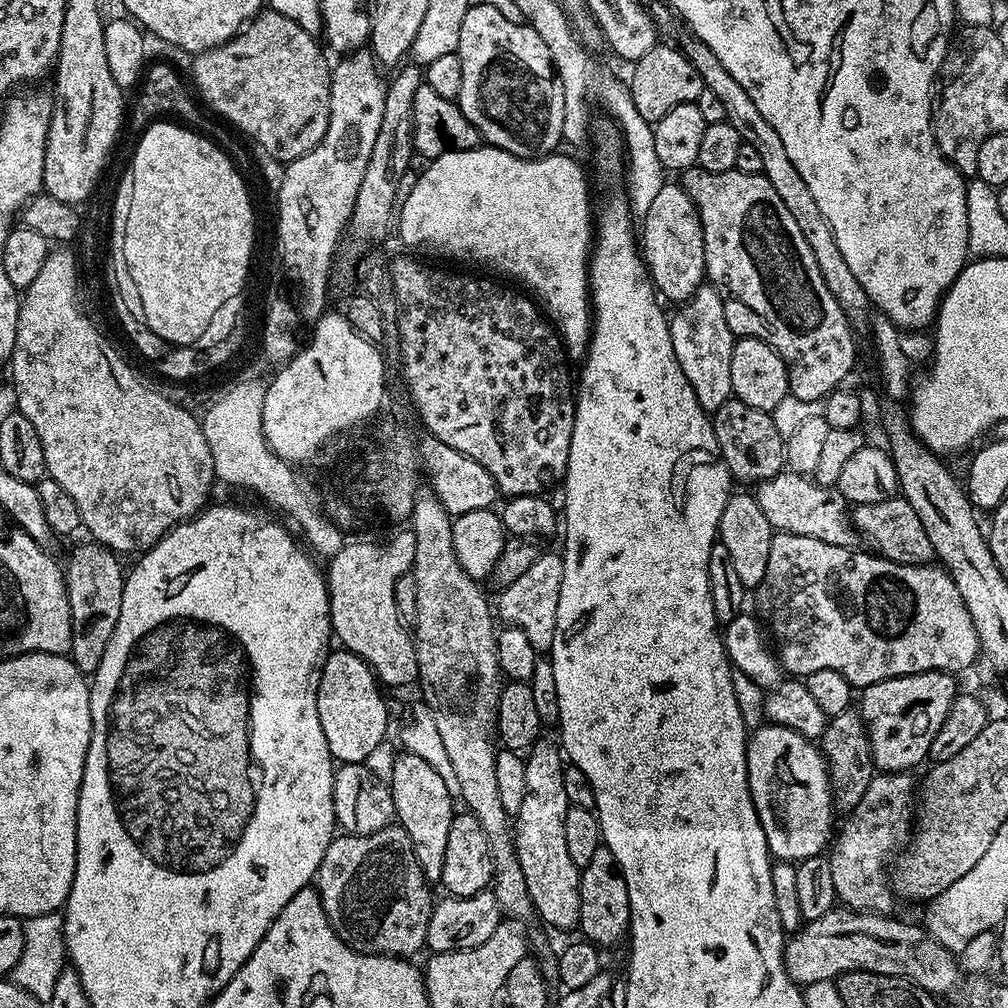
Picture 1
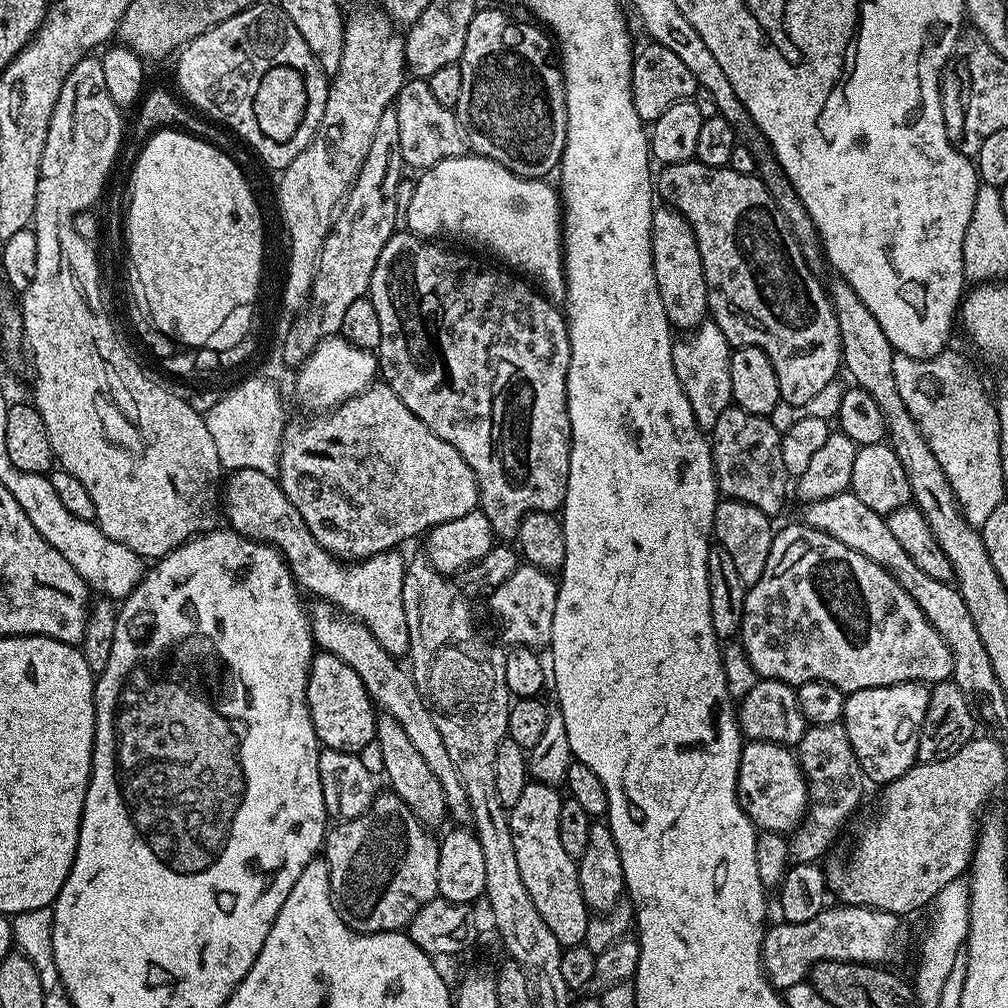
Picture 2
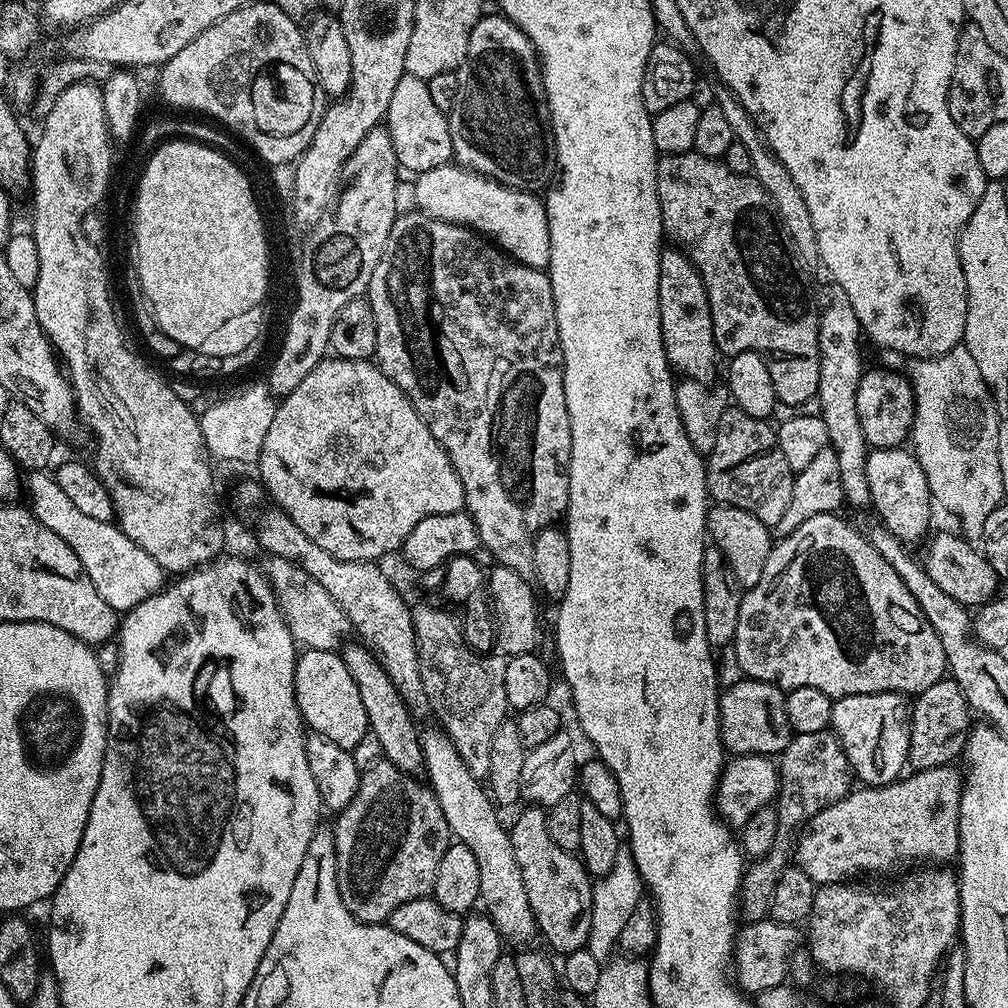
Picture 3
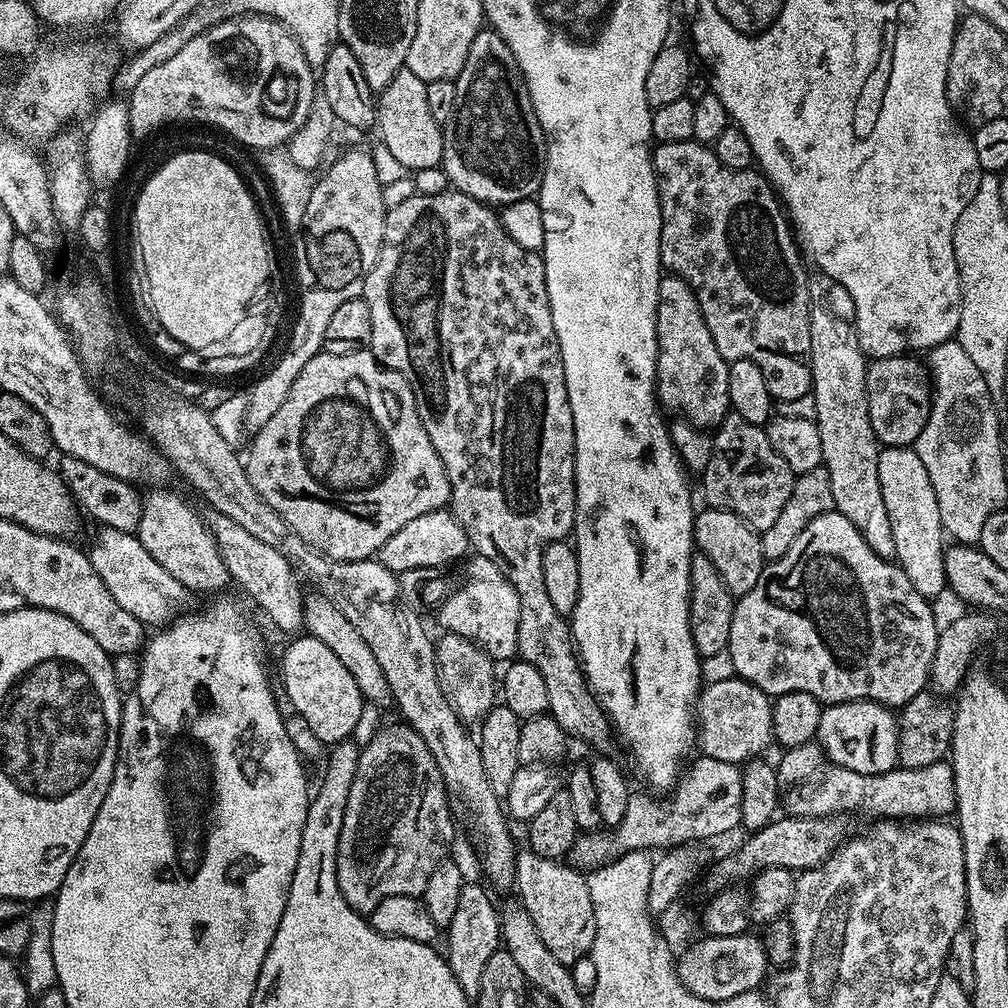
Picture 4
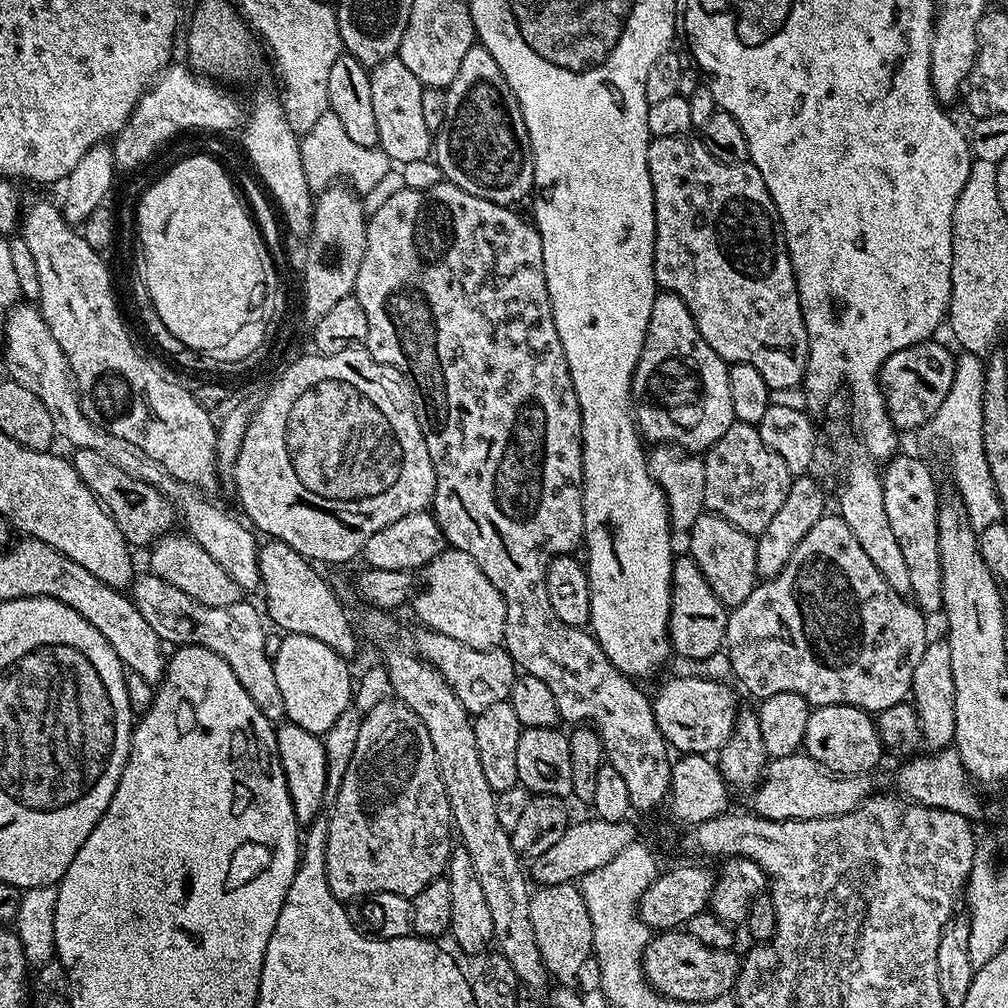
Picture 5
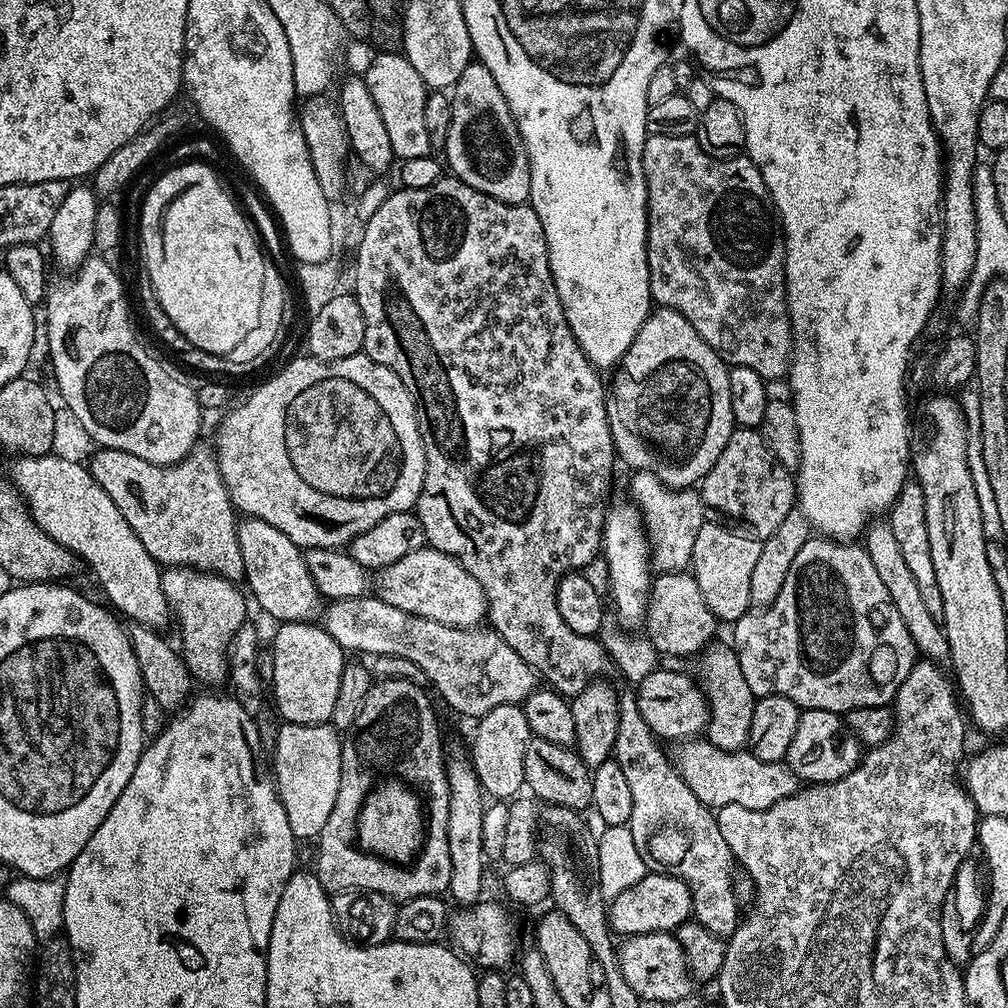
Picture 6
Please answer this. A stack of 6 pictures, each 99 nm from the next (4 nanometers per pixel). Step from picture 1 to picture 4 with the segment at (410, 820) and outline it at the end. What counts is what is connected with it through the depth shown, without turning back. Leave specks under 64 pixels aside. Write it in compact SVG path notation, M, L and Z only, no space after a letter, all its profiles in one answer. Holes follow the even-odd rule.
M312 594L312 597L309 595L304 602L302 628L307 635L318 638L318 642L326 642L326 646L330 646L330 650L334 650L338 662L342 662L342 666L346 666L346 670L350 670L354 682L358 682L358 690L363 694L367 703L376 704L381 710L393 707L390 682L386 682L386 674L382 674L382 666L378 666L378 658L374 658L370 646L366 646L366 642L362 639L362 634L358 634L358 630L354 630L351 622L346 622L346 614L342 614L342 610L338 610L338 606L334 606L334 602L330 602L319 594Z

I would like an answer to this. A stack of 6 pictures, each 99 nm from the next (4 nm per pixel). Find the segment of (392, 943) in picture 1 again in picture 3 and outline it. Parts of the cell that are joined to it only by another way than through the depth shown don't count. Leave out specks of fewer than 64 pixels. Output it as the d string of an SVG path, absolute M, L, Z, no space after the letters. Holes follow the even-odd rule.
M381 758L363 769L357 793L335 817L338 894L342 894L342 902L346 902L350 914L364 924L385 923L402 902L429 895L436 880L438 862L442 862L442 854L448 849L450 833L446 814L442 814L442 806L438 806L431 787L416 780L419 779L415 775L398 770L398 766Z

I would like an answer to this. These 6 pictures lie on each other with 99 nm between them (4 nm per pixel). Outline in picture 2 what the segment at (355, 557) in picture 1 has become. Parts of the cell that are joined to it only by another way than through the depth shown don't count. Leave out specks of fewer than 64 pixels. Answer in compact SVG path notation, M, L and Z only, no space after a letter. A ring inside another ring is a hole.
M252 468L231 471L222 488L220 506L223 506L227 518L225 521L233 531L242 533L251 540L259 540L261 543L269 543L279 548L298 588L305 593L316 594L315 597L329 602L352 619L360 621L391 656L402 658L409 653L409 627L406 624L405 603L402 602L402 582L405 580L407 561L405 557L400 556L399 551L379 552L359 562L342 561L339 557L333 556L310 533L310 528L303 521L302 514L295 509L290 498L281 490L279 481L264 471Z

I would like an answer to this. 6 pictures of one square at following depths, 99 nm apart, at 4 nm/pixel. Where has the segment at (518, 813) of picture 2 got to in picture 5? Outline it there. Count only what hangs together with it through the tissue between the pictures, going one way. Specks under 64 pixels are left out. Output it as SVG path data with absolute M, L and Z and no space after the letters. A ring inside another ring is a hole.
M575 883L537 887L530 895L530 922L549 977L560 986L575 985L582 962L593 956L592 923L579 887Z

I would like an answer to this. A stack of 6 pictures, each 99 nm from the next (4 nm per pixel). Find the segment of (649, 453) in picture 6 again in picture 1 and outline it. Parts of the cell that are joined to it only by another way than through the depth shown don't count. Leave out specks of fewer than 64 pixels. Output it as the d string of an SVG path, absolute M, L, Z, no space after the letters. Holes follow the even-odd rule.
M664 183L662 190L658 190L654 202L650 202L650 210L642 214L642 220L642 255L644 263L648 265L652 285L665 301L689 300L706 280L702 222L698 218L698 210L690 194L686 194L686 190L679 183Z

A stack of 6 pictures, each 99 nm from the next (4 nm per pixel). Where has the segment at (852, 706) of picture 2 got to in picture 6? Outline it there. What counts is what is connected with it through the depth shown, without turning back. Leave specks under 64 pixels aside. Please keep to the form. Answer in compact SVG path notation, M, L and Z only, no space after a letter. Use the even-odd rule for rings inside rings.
M806 708L798 718L798 730L788 747L786 763L797 781L808 784L833 784L838 778L846 778L850 770L860 764L862 745L849 730L845 717L839 712Z

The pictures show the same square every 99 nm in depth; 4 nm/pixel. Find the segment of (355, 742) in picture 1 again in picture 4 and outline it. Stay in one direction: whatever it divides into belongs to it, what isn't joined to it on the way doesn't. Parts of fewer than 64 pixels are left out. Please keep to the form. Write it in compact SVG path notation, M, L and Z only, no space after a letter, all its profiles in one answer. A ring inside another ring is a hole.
M307 634L297 635L288 644L284 657L280 660L280 676L284 679L282 691L294 706L296 715L306 718L306 723L325 746L340 744L351 737L357 725L358 714L366 703L358 690L358 682L342 662L334 655L334 650L326 642Z

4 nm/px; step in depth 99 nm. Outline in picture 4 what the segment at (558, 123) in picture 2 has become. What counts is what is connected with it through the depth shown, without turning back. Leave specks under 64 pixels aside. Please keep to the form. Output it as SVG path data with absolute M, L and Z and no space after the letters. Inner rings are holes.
M482 30L474 38L474 42L470 42L466 66L462 66L455 82L458 99L454 102L454 114L443 125L442 167L449 185L455 191L464 192L489 206L503 206L519 200L533 199L539 193L544 177L544 131L534 114L528 87L520 76L514 54L510 54L510 46L506 46L506 42L502 42L496 32Z

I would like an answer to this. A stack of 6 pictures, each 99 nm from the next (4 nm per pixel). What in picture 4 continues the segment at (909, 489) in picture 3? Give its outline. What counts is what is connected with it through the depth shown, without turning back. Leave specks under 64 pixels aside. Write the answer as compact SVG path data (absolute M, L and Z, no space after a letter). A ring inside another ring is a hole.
M912 446L881 447L878 486L882 486L886 514L890 514L890 526L894 529L895 563L899 564L906 578L910 578L910 586L914 586L918 594L929 598L942 595L948 588L944 566L946 533L942 518L939 517L938 498L930 484L930 477Z

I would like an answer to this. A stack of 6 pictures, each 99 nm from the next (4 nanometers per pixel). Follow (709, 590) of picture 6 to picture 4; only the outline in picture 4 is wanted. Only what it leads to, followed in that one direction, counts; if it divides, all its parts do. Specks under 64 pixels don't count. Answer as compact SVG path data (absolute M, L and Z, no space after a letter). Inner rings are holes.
M705 507L703 511L697 511L694 516L692 535L695 547L699 555L714 562L718 574L722 574L722 582L726 582L726 590L730 590L733 597L742 597L754 590L754 582L758 582L766 563L760 537L738 514L724 508Z

